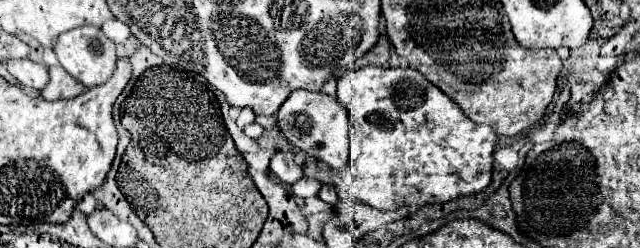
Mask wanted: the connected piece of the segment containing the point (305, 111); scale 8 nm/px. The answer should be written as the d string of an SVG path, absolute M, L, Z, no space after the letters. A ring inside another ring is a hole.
M294 90L286 104L276 114L280 132L286 136L286 140L304 150L308 156L326 162L330 168L344 172L350 160L350 122L348 122L348 112L342 108L342 104L324 94L324 92L308 92L308 90Z

